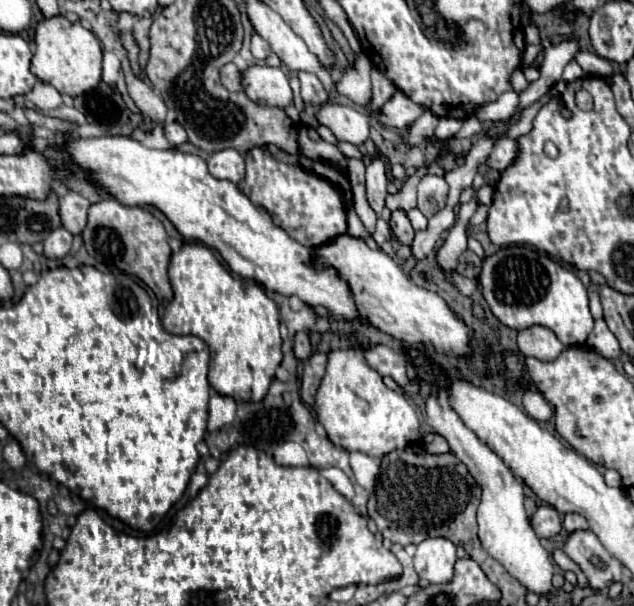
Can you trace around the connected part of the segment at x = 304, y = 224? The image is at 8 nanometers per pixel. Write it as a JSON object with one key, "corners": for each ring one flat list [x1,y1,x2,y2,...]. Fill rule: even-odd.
{"corners":[[262,146,246,152,246,178,244,186,240,184,240,190,244,196,254,200,254,204,266,208,278,228,282,228,290,238,298,240,304,246,316,248,340,234,346,234,348,222,342,190,334,188,330,180,314,172,306,172,302,166,274,158]]}

